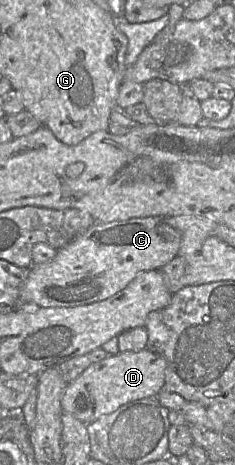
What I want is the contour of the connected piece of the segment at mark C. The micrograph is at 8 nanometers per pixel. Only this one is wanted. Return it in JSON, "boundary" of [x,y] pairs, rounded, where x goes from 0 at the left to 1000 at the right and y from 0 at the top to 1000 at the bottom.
{"boundary":[[[596,467],[494,473],[464,480],[404,477],[251,535],[230,557],[140,568],[89,626],[89,656],[72,660],[319,660],[447,645],[523,624],[579,594],[617,583],[677,581],[732,561],[762,542],[770,503],[711,482],[706,467]]]}

